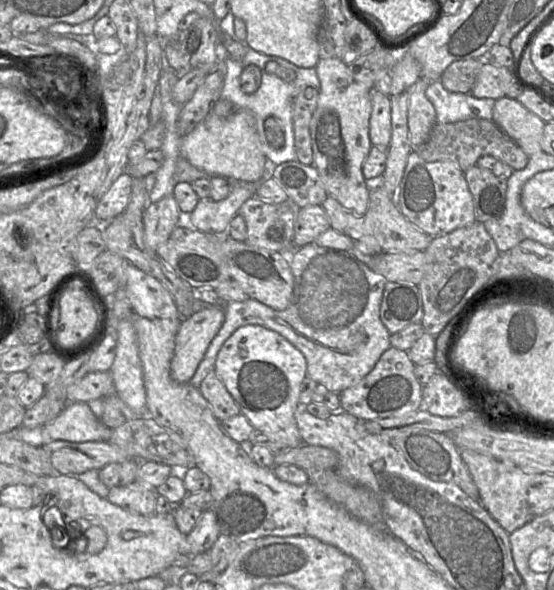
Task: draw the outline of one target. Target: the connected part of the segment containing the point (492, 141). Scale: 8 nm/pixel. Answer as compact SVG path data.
M481 118L435 124L426 142L413 151L418 152L426 162L452 161L463 172L476 165L478 159L484 155L501 160L513 170L522 170L529 162L529 156L501 128L492 120Z

